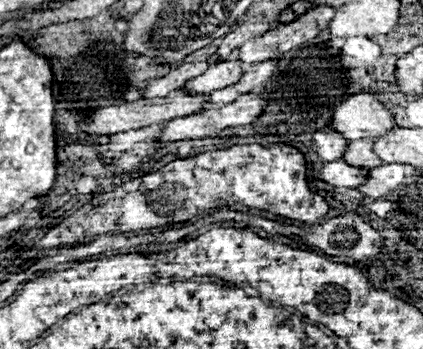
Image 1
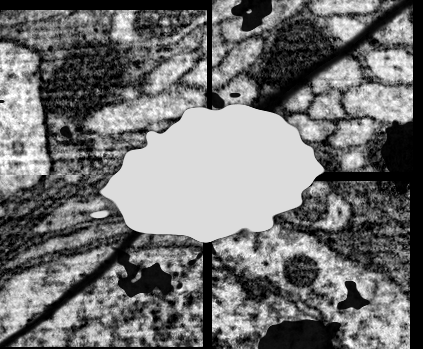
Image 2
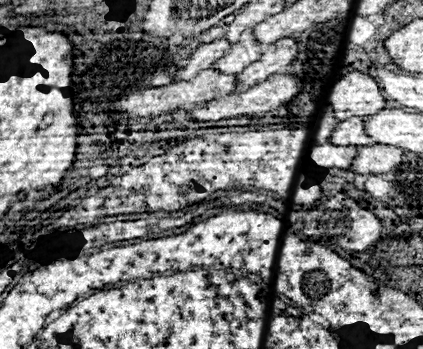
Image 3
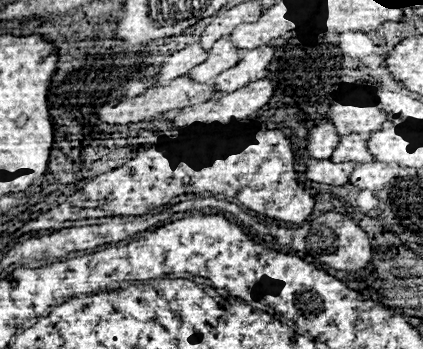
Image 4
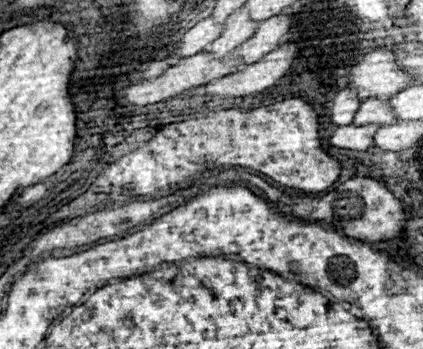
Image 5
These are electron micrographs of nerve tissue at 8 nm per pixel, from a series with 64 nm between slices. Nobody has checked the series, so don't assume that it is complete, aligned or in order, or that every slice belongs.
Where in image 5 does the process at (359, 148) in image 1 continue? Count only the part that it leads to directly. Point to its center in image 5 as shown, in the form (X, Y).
(374, 111)

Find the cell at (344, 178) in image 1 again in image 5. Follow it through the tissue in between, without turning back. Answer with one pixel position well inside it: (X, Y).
(360, 138)

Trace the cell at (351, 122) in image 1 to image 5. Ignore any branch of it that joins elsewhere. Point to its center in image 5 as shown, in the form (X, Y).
(378, 76)

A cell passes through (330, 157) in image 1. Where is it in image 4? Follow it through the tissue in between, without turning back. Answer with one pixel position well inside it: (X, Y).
(323, 139)

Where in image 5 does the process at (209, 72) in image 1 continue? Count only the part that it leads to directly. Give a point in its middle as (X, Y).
(241, 27)

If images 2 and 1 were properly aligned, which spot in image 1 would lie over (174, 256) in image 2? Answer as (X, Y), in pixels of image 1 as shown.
(200, 290)

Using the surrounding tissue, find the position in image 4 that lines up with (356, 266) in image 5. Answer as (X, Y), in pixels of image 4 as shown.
(324, 301)

